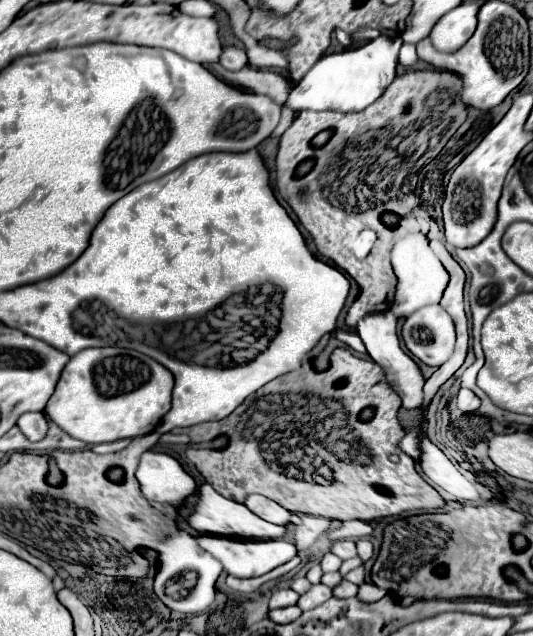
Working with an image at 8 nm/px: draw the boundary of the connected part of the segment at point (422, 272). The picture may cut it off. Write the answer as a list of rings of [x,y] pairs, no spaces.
[[[420,232],[408,234],[400,238],[392,250],[390,250],[390,262],[394,268],[394,274],[398,278],[396,292],[394,292],[394,304],[392,304],[392,314],[396,318],[406,318],[414,310],[420,310],[422,306],[428,304],[438,304],[442,298],[442,292],[448,284],[448,272],[442,266],[442,262],[436,258],[432,248],[428,246],[428,238]]]

